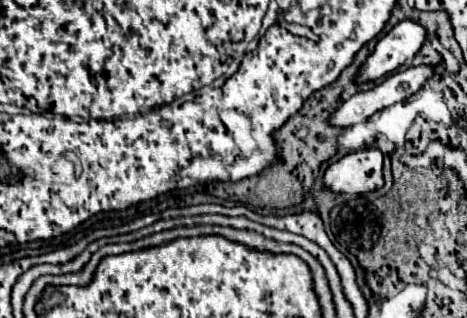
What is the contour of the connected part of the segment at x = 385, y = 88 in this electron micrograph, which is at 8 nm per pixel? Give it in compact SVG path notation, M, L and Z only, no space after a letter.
M411 66L399 70L397 74L389 76L383 84L375 86L373 90L357 92L355 96L351 96L327 118L327 124L331 124L333 128L351 128L367 120L377 110L393 106L395 102L415 94L431 74L433 74L431 66L417 66L417 68Z

